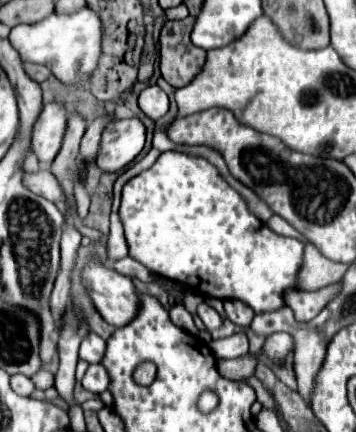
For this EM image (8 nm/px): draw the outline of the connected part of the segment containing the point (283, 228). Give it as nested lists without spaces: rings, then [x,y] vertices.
[[[274,215],[266,225],[268,225],[272,231],[276,231],[278,235],[288,235],[288,237],[296,237],[296,239],[304,241],[304,239],[302,239],[302,235],[300,235],[296,229],[292,229],[292,227],[290,227],[284,219],[280,219],[278,215]]]

